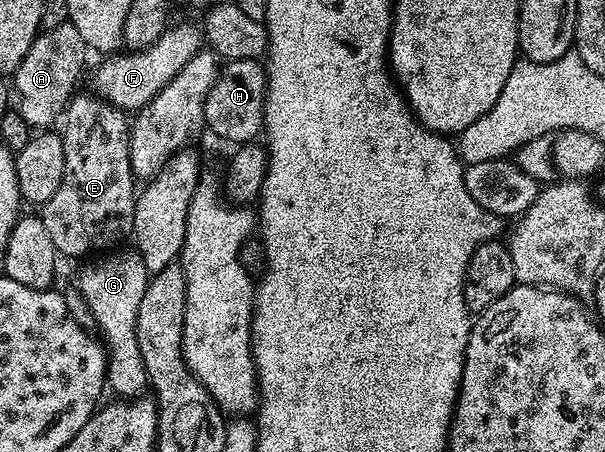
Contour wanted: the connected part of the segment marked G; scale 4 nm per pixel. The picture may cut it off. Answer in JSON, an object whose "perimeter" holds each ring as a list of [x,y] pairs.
{"perimeter":[[[132,248],[120,251],[112,250],[91,259],[94,261],[83,268],[76,284],[91,310],[93,323],[96,322],[103,336],[108,355],[107,385],[118,393],[115,395],[133,398],[139,397],[148,384],[145,364],[138,349],[136,326],[138,307],[142,304],[150,275],[140,253]]]}

